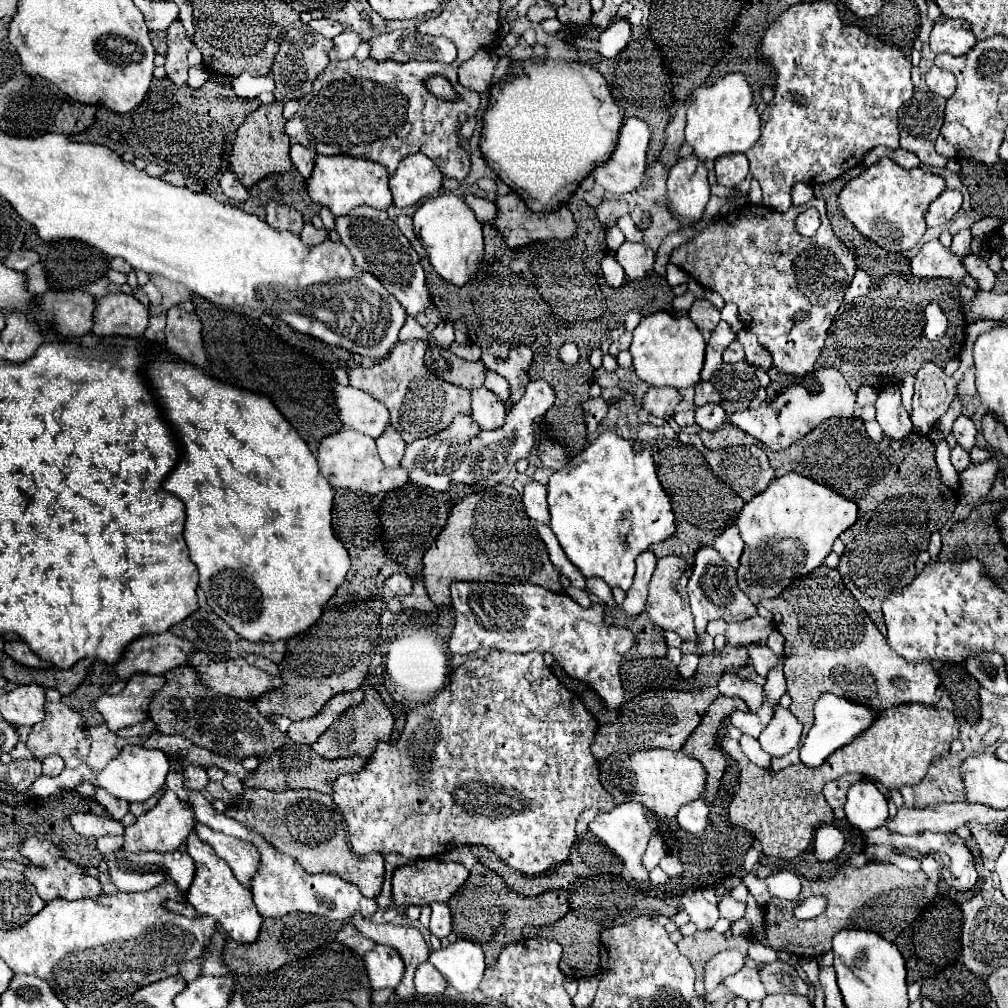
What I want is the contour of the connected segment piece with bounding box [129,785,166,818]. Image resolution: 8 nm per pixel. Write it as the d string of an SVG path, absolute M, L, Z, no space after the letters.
M164 785L163 788L159 792L154 794L148 800L141 802L141 803L137 802L137 803L130 804L129 811L138 818L142 814L149 811L152 807L154 807L154 805L156 805L158 800L164 794L165 790L166 790L166 785Z

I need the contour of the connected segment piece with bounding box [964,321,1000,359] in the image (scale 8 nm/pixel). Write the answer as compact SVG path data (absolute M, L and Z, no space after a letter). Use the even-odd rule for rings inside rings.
M978 321L978 323L972 323L972 325L968 325L968 329L965 330L965 348L972 347L972 359L973 359L973 345L974 341L976 341L976 337L980 335L980 333L984 333L984 331L988 331L990 327L996 327L996 325L1000 325L998 321Z

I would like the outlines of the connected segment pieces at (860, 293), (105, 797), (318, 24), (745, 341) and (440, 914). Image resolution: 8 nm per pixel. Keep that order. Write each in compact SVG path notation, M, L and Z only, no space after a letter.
M857 269L852 283L848 285L848 291L844 295L844 301L850 303L850 301L854 301L858 297L866 297L868 291L870 291L870 285L872 285L870 276L865 271Z
M96 789L96 801L112 813L112 817L122 817L122 811L128 811L128 803L124 799L118 799L114 795L110 795L106 789Z
M318 19L318 21L310 21L310 27L324 35L326 39L334 39L340 31L344 31L344 25L338 23L338 21L332 21L332 19Z
M746 329L740 331L740 343L744 345L744 351L746 351L746 359L760 367L762 371L768 371L772 367L772 357L766 349L760 349L758 341L756 341L756 335L754 333L746 333Z
M432 903L432 921L430 921L430 933L436 937L448 937L452 933L452 919L450 919L450 909L446 903Z

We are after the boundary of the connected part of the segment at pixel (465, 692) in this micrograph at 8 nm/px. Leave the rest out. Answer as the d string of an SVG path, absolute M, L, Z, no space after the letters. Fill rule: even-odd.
M492 651L486 657L470 659L462 663L450 677L448 685L440 691L440 697L434 697L432 701L424 705L416 705L412 713L406 719L406 727L400 735L400 741L396 745L384 743L380 745L380 755L374 755L368 765L352 775L342 775L334 783L334 803L342 809L344 819L350 829L350 845L354 853L366 855L366 853L398 853L404 857L414 859L426 859L440 853L446 853L450 849L462 847L462 845L486 845L492 849L498 857L502 857L504 863L510 867L534 877L550 871L554 865L560 865L568 859L568 853L576 841L576 819L584 809L598 809L598 811L610 811L614 807L612 795L600 785L598 781L598 761L590 753L590 743L594 741L596 733L596 721L586 709L579 695L568 691L560 681L552 675L552 671L544 665L544 657L538 651L530 653L504 653L504 651Z

